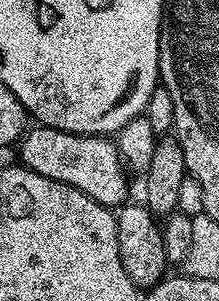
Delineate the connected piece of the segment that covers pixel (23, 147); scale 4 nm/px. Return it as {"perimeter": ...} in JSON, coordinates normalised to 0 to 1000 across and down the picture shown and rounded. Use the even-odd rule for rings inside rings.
{"perimeter":[[[142,422],[82,472],[100,558],[142,561],[169,581],[205,581],[260,608],[352,621],[406,661],[493,688],[543,688],[584,664],[580,591],[589,571],[539,508],[530,472],[502,452],[429,455],[301,442],[274,429]]]}

